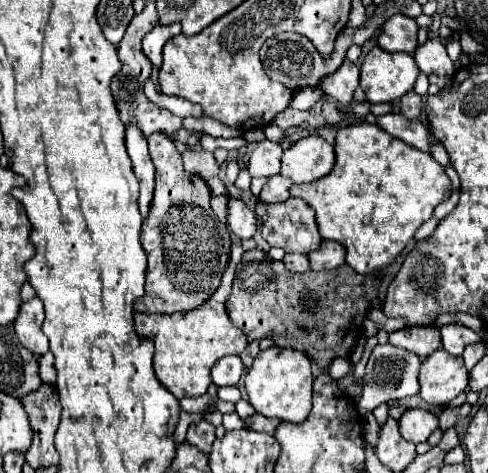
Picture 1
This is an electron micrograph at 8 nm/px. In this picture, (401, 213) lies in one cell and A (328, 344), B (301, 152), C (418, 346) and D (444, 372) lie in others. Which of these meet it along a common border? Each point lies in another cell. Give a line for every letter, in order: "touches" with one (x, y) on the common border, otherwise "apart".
A: touches (363, 273)
B: touches (323, 176)
C: apart
D: apart

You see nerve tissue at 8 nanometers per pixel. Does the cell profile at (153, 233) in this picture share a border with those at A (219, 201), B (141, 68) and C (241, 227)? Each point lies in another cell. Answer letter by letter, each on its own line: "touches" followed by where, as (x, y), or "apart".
A: touches (214, 211)
B: touches (154, 133)
C: touches (230, 230)

